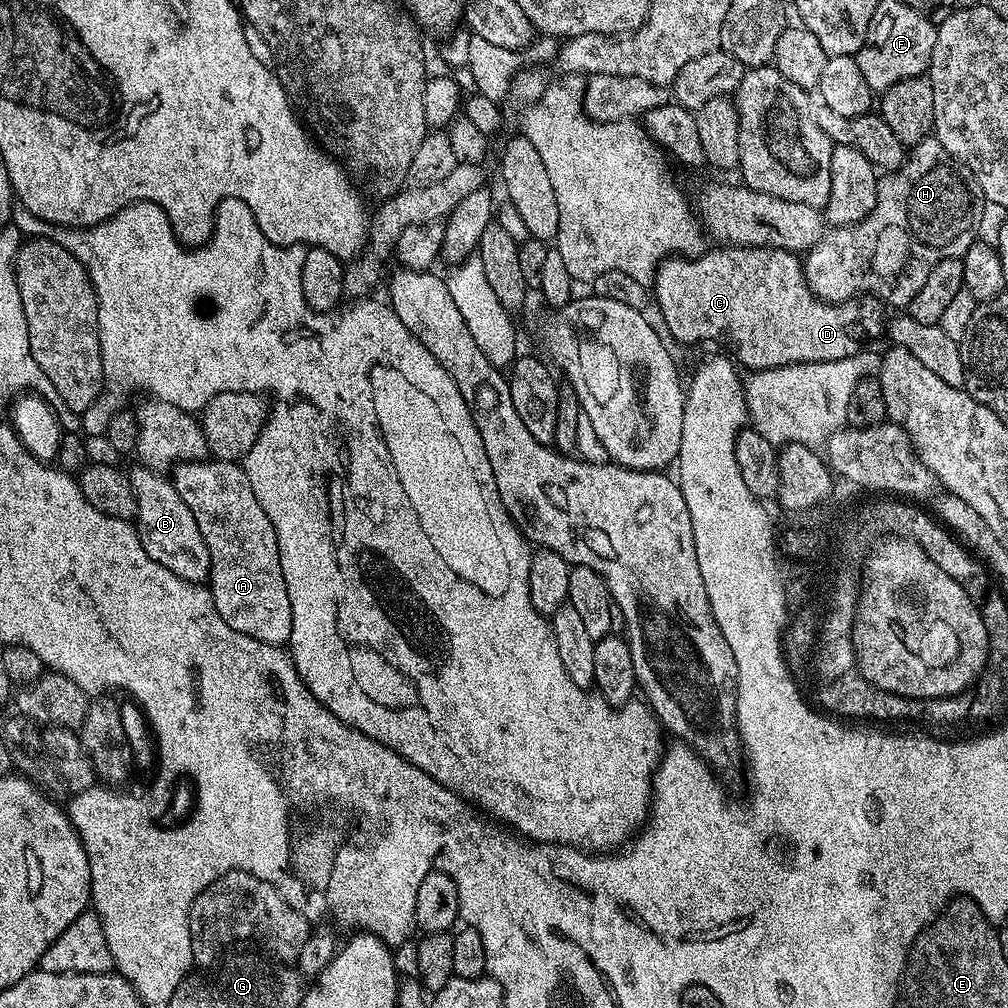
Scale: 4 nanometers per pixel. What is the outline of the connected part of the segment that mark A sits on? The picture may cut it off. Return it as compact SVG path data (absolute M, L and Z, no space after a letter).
M191 460L176 465L171 482L178 494L182 494L182 502L190 506L190 514L194 514L198 530L202 530L206 550L210 550L210 591L222 622L238 630L238 634L246 634L258 642L287 645L288 639L292 637L292 607L290 594L286 590L286 578L280 565L278 542L274 526L270 518L266 518L266 510L262 510L258 498L254 498L254 490L250 490L250 478L246 478L243 467L231 460Z

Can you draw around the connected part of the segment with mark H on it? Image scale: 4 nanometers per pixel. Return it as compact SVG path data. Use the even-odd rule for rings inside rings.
M929 138L911 145L899 168L891 169L879 177L876 185L874 210L864 220L851 224L832 226L824 237L808 249L803 257L805 281L813 295L819 300L833 305L845 300L854 300L861 294L878 294L885 305L906 306L922 282L930 275L930 270L942 262L942 258L963 257L974 239L972 233L972 192L965 169L935 138Z

